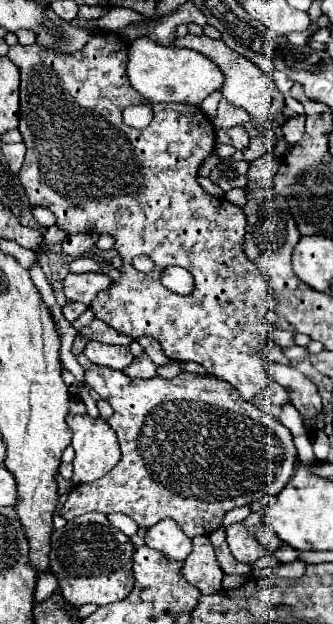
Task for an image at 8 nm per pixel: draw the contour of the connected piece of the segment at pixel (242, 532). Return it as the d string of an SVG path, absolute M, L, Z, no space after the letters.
M234 522L232 526L226 528L228 534L228 544L232 550L232 556L240 562L256 562L266 554L266 550L260 546L260 542L246 530L244 522Z

